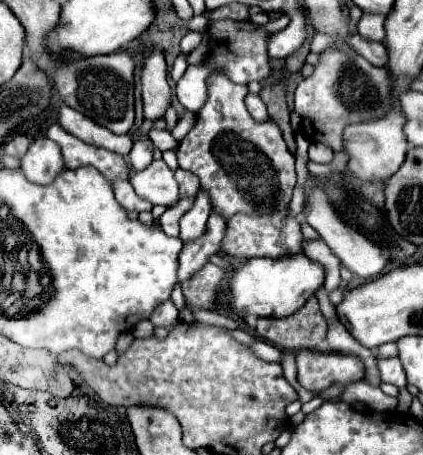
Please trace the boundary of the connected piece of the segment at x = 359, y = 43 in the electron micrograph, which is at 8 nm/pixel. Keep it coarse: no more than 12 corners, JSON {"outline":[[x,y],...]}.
{"outline":[[361,34],[347,36],[353,46],[373,66],[385,66],[387,50],[381,42]]}

